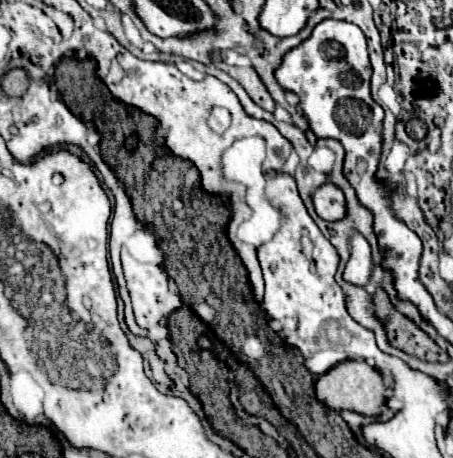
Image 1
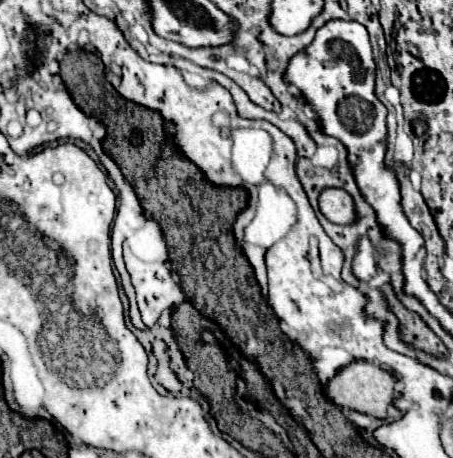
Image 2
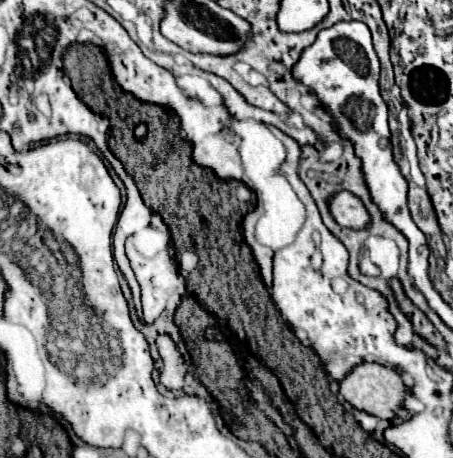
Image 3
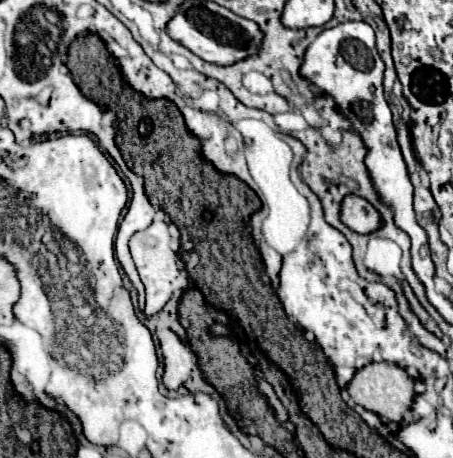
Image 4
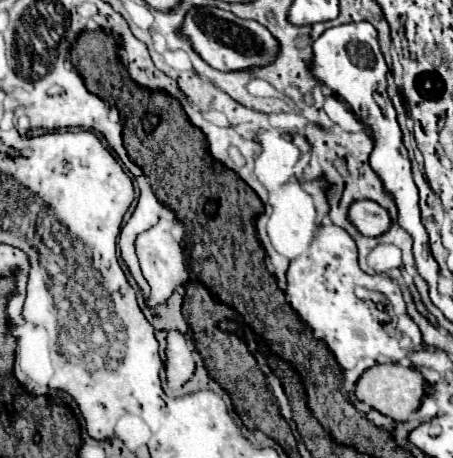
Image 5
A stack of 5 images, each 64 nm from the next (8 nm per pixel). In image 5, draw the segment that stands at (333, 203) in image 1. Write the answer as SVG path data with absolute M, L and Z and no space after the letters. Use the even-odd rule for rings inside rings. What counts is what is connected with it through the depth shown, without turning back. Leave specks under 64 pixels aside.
M356 200L348 208L348 220L364 236L380 236L390 228L388 212L372 200Z

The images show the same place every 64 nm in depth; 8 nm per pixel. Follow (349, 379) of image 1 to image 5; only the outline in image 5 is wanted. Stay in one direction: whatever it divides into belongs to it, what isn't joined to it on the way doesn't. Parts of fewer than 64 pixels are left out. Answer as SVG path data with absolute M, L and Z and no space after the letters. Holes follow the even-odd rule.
M374 364L356 382L356 398L360 402L368 404L370 408L378 410L380 414L392 418L394 422L404 422L404 420L408 420L408 416L412 412L418 410L418 406L426 394L424 386L426 386L426 380L414 368L404 368L400 364Z

